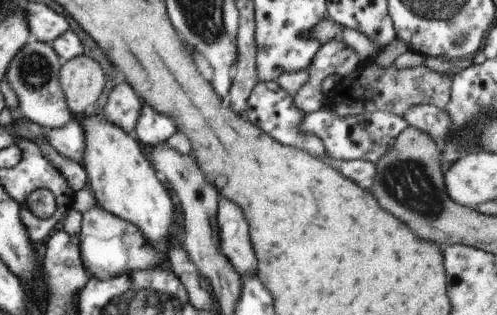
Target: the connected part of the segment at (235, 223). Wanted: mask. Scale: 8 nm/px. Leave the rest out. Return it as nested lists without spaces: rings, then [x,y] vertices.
[[[221,198],[221,206],[216,207],[217,228],[220,233],[221,252],[231,261],[240,278],[256,276],[256,258],[247,238],[247,224],[241,210]]]

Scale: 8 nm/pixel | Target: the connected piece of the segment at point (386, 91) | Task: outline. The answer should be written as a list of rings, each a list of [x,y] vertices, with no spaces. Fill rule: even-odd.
[[[369,60],[364,63],[359,62],[351,74],[341,76],[325,96],[325,103],[329,112],[337,114],[339,118],[357,115],[366,109],[387,111],[402,117],[406,109],[412,106],[433,105],[439,109],[445,108],[445,104],[450,99],[451,90],[451,77],[446,73],[429,70],[423,64],[410,69],[397,70],[393,64],[387,68],[381,68]]]

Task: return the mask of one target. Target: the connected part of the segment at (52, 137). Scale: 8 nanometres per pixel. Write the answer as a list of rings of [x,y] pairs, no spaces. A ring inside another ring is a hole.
[[[70,119],[67,124],[59,128],[41,127],[41,136],[49,143],[61,156],[75,160],[81,167],[83,166],[83,148],[85,148],[85,137],[81,124]]]

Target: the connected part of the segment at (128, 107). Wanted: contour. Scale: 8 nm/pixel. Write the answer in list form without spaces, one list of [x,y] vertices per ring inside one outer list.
[[[125,82],[117,84],[105,100],[102,115],[109,124],[115,124],[124,129],[125,132],[134,132],[135,122],[137,122],[137,112],[139,112],[139,98],[133,92],[131,86]]]

